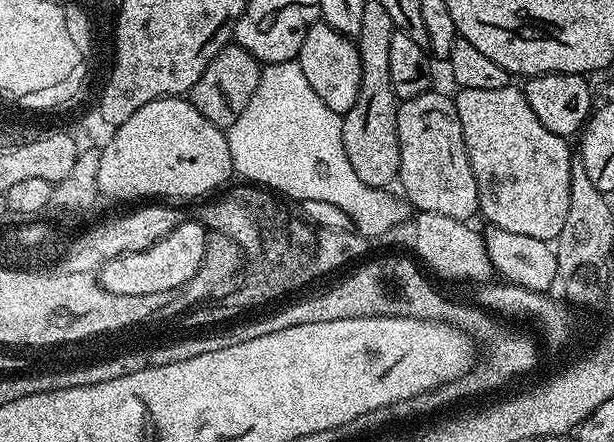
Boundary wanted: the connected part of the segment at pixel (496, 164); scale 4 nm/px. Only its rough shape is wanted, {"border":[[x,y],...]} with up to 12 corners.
{"border":[[520,86],[453,104],[479,211],[556,240],[571,205],[566,136]]}

